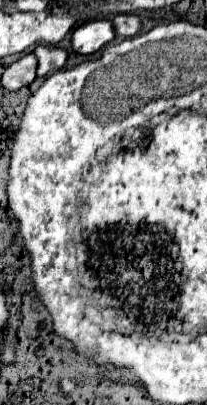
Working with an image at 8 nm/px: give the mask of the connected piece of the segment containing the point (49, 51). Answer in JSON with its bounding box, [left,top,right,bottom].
[33,46,67,76]

